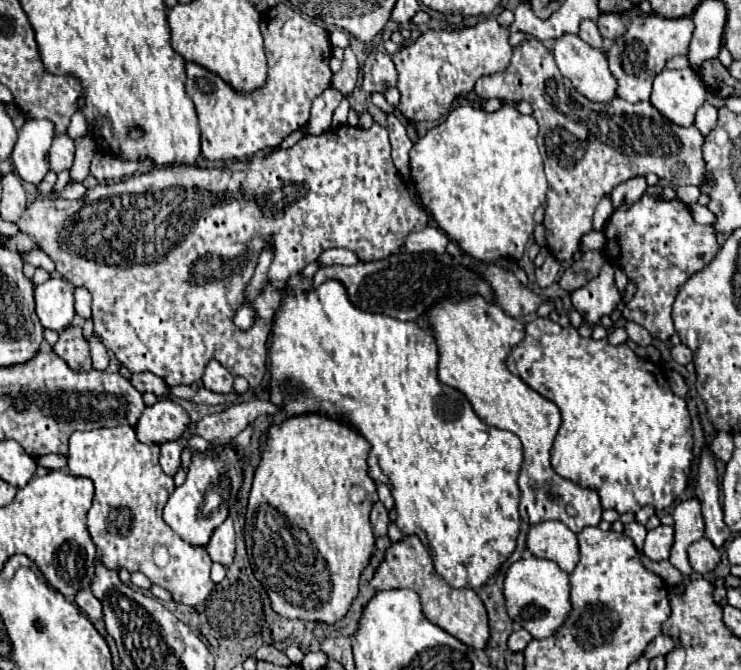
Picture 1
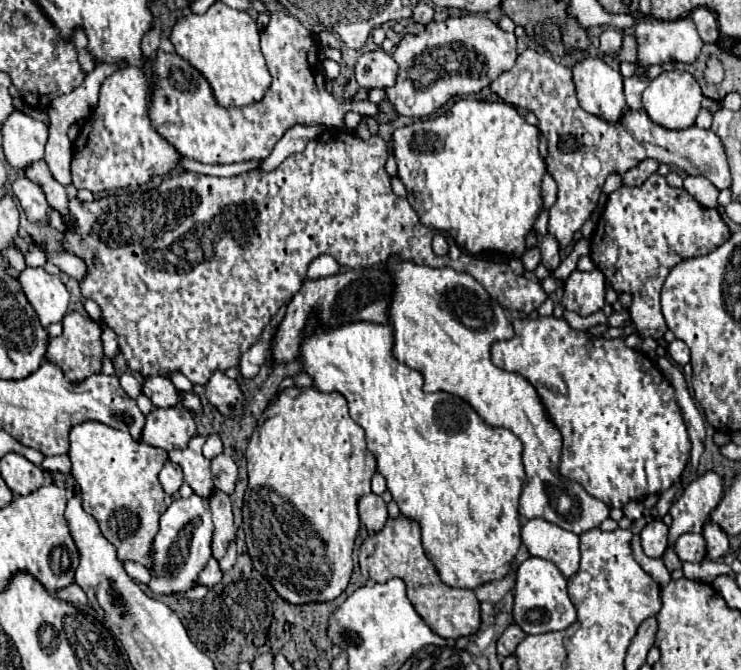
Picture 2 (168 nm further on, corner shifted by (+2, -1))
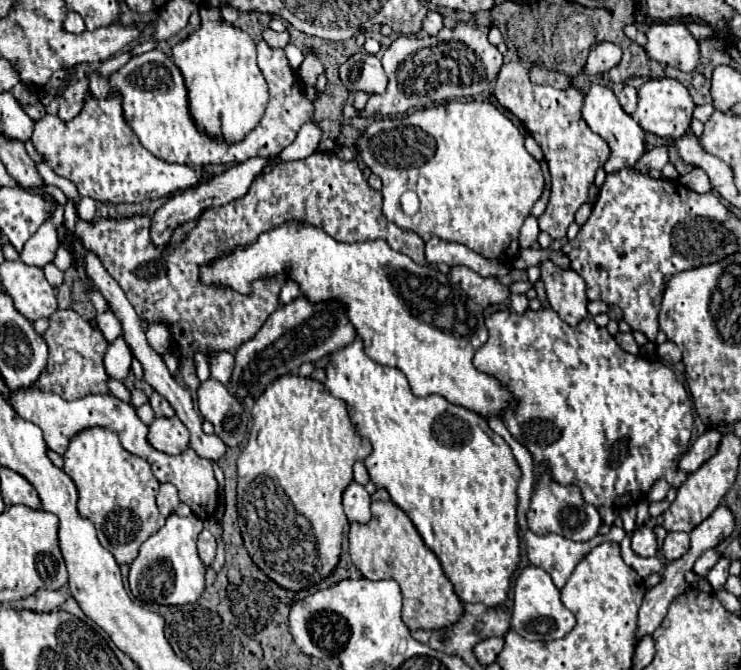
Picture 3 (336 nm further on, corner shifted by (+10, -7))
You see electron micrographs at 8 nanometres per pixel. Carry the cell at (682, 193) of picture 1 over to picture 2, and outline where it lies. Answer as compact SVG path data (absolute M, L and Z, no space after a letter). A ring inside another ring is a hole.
M687 176L683 184L685 184L685 190L693 194L703 206L711 206L711 208L717 206L719 190L705 176Z

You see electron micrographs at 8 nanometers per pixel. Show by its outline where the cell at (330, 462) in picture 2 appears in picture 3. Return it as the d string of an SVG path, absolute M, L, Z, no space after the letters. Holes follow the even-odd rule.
M281 376L257 398L251 416L253 428L249 444L237 460L237 510L241 536L251 560L265 572L265 576L285 590L307 590L331 576L339 564L343 528L347 524L341 496L353 482L353 464L369 456L371 444L369 440L355 436L345 402L331 396L321 382L311 378Z

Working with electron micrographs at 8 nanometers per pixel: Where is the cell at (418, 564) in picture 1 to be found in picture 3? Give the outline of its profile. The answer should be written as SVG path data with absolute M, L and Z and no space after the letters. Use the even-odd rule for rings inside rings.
M373 502L371 504L373 518L369 524L351 524L349 530L349 552L353 564L359 568L363 578L367 580L383 580L391 578L401 586L403 592L403 622L409 626L409 630L435 630L435 628L447 628L459 622L463 616L463 602L457 598L451 582L447 580L441 562L437 556L423 544L417 528L407 518L407 514L397 508L393 502Z

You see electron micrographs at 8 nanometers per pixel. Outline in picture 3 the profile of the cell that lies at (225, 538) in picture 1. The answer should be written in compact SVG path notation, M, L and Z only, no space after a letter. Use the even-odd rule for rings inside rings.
M205 528L201 534L199 534L199 540L197 540L197 548L199 548L199 558L205 566L211 566L213 560L215 560L215 552L217 552L217 542L215 542L215 536Z

